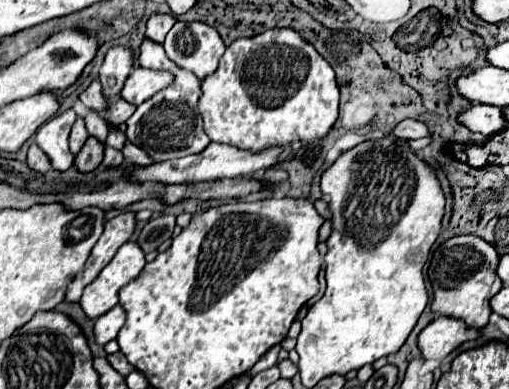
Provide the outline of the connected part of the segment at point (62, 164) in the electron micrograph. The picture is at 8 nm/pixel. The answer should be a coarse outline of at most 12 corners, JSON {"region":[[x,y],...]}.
{"region":[[75,111],[55,115],[35,135],[55,171],[67,171],[75,155],[69,131]]}

